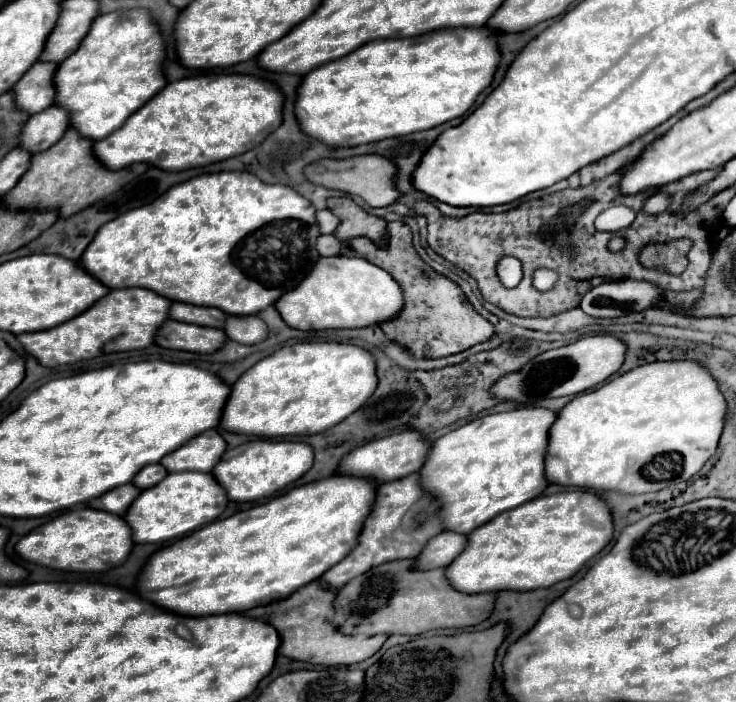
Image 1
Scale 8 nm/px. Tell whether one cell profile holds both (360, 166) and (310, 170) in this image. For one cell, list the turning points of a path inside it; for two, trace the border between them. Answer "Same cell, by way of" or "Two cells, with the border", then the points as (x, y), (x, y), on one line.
Same cell, by way of (360, 171)

